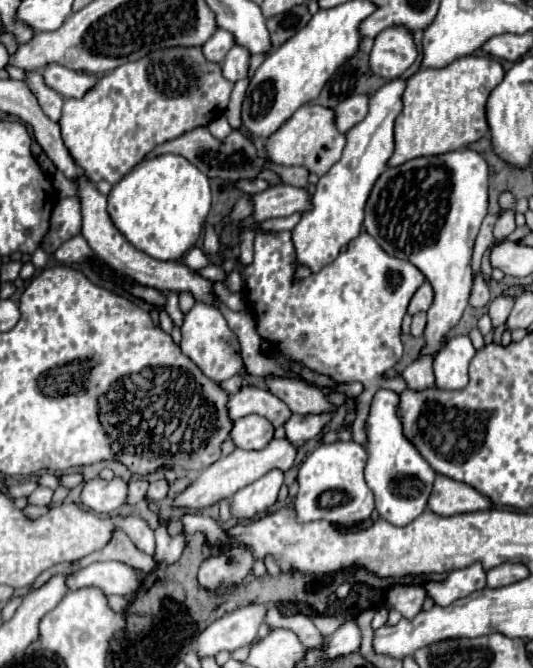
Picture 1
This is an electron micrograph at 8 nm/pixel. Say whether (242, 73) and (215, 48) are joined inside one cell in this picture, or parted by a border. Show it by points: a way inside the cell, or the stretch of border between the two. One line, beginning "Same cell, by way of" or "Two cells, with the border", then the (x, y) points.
Two cells, with the border (221, 64), (228, 51), (237, 44)

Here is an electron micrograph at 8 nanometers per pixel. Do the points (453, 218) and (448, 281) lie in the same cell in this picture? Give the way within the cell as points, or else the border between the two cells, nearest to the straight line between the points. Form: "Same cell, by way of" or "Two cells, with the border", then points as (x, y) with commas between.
Same cell, by way of (447, 250), (447, 281)

